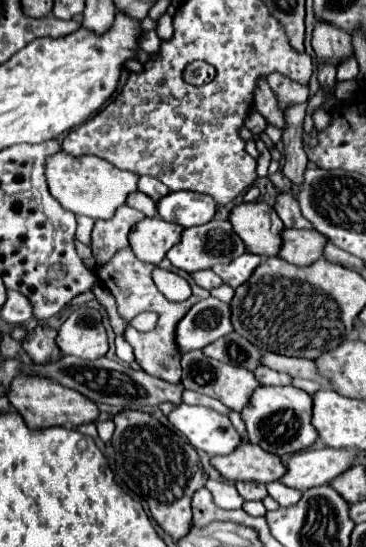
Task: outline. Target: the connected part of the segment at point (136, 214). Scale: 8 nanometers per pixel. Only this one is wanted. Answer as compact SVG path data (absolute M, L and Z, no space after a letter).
M121 206L109 222L95 222L93 228L93 258L97 264L107 262L113 254L129 246L129 230L145 218L143 212Z

